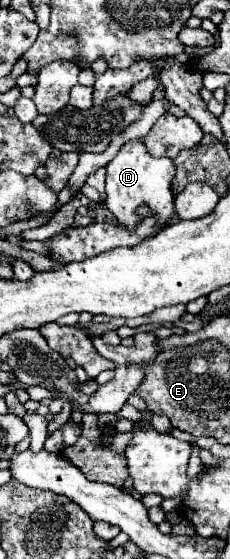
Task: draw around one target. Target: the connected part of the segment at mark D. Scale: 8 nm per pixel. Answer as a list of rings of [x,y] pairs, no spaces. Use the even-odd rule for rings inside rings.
[[[132,140],[120,148],[116,158],[106,166],[106,208],[116,216],[116,220],[128,228],[134,230],[144,216],[138,214],[140,206],[148,206],[148,216],[156,218],[160,228],[166,228],[176,218],[174,210],[174,196],[170,190],[170,158],[152,158],[140,140]]]

